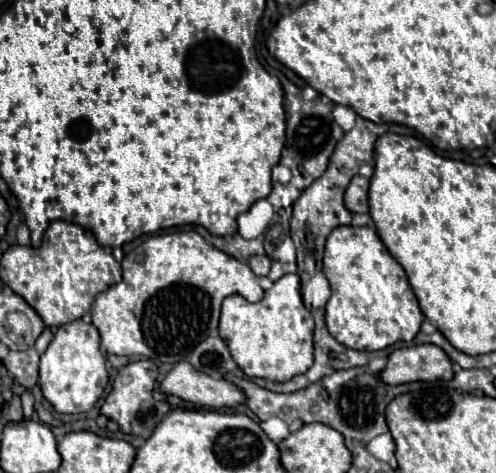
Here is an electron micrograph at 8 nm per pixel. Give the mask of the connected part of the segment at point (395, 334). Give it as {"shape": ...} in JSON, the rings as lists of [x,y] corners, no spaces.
{"shape":[[[339,226],[331,232],[325,244],[323,256],[323,274],[331,284],[331,298],[325,306],[325,322],[329,334],[339,340],[343,346],[353,350],[383,350],[399,340],[411,342],[419,332],[423,314],[419,302],[407,282],[405,270],[401,264],[387,252],[385,244],[377,236],[373,226]]]}

